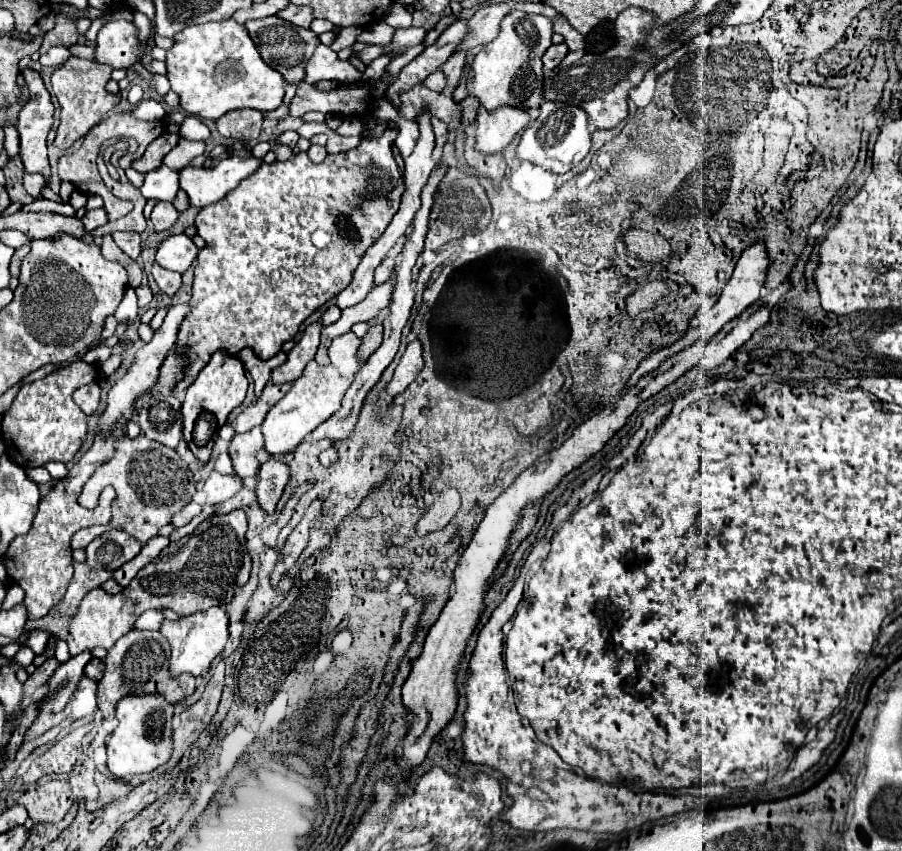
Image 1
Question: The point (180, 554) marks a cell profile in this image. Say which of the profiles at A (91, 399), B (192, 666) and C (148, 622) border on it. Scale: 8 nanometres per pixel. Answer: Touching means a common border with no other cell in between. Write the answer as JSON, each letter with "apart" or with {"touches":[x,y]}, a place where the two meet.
{"A":"apart","B":{"touches":[200,611]},"C":{"touches":[141,613]}}

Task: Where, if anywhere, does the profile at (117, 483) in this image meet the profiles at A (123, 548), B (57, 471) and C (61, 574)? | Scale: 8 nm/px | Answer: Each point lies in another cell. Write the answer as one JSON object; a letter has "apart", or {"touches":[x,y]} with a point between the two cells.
{"A":{"touches":[118,530]},"B":"apart","C":{"touches":[99,496]}}

